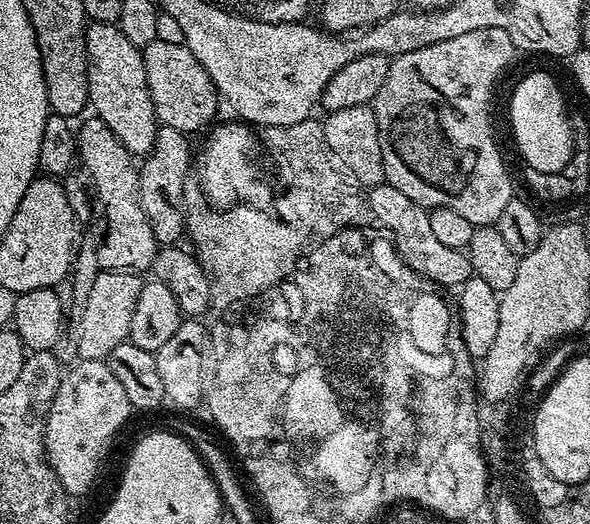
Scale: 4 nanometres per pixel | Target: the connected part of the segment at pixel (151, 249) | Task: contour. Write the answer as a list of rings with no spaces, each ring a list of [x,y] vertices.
[[[94,116],[87,117],[77,126],[77,158],[82,169],[95,178],[97,196],[101,196],[107,221],[107,231],[103,233],[103,239],[97,248],[99,269],[103,272],[150,271],[157,243],[153,228],[149,228],[149,216],[145,216],[145,208],[141,208],[136,159],[127,151],[125,144],[121,144],[121,140],[113,136],[113,128],[109,128],[109,124]]]

